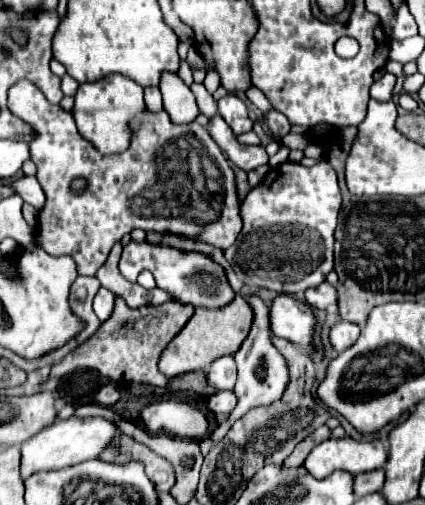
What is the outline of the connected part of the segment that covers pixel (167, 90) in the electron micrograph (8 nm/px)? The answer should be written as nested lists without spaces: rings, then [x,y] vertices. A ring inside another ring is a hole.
[[[163,73],[159,89],[161,89],[161,95],[163,95],[163,109],[171,117],[171,123],[187,125],[201,115],[197,101],[195,101],[195,95],[181,81],[179,75]]]

